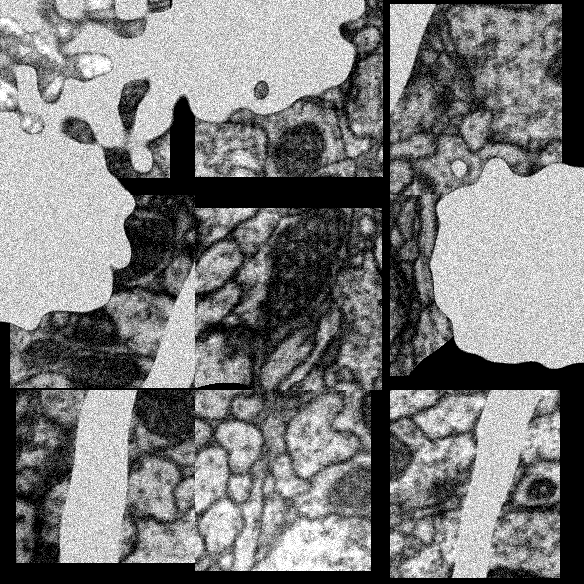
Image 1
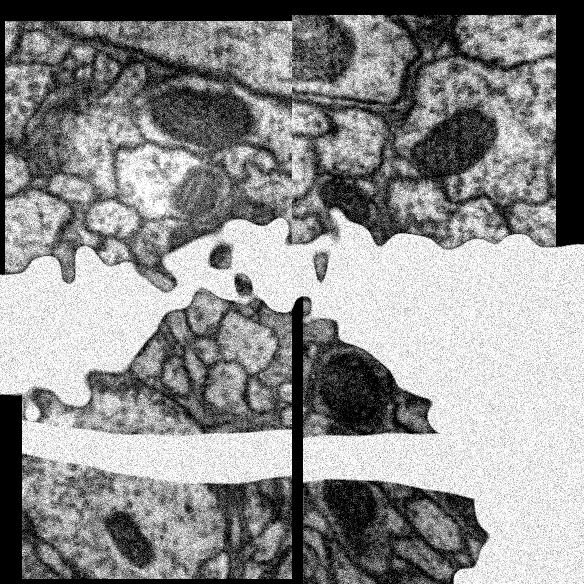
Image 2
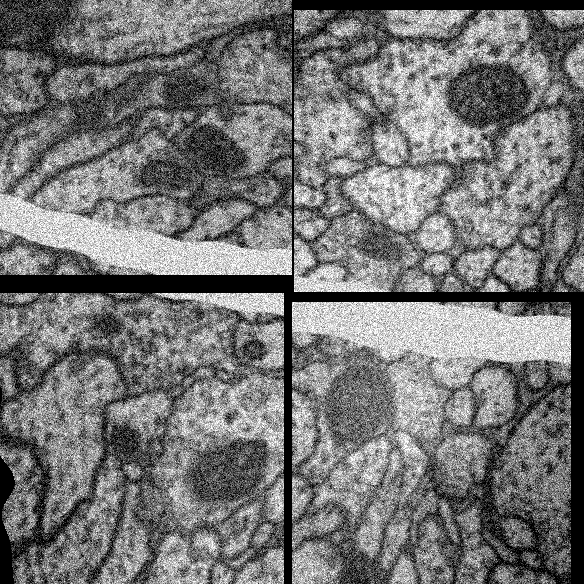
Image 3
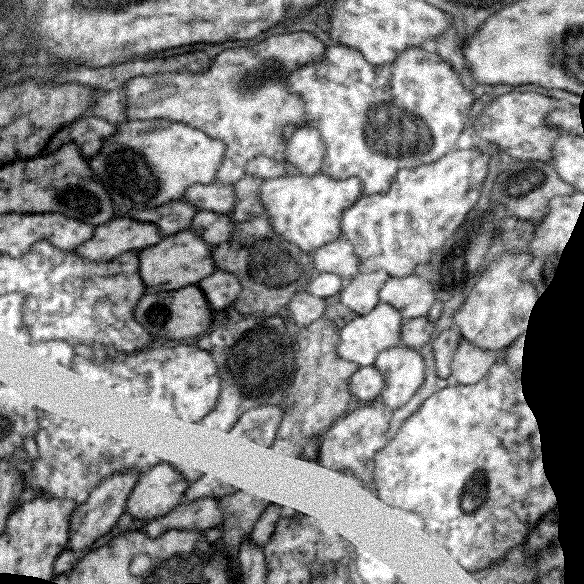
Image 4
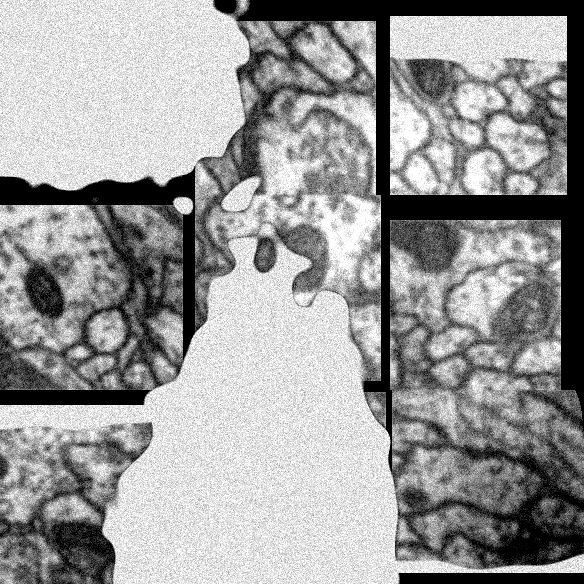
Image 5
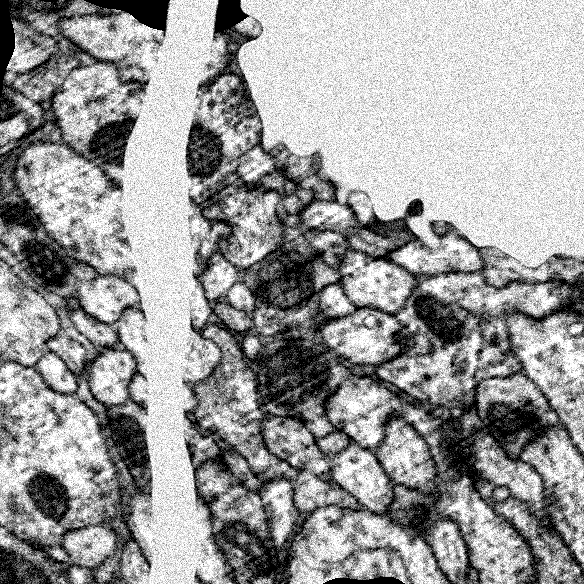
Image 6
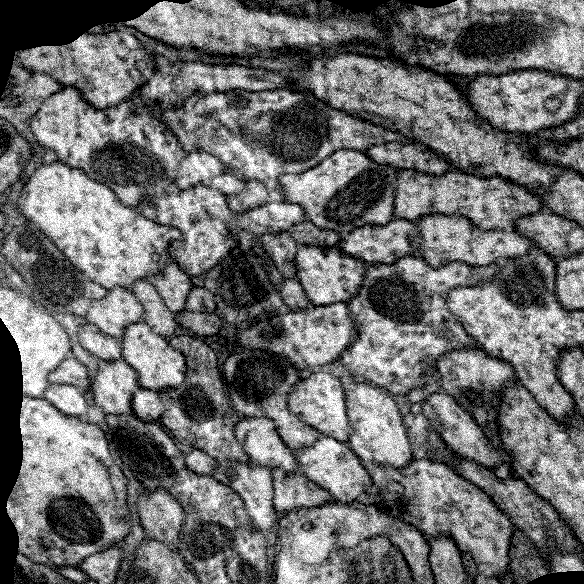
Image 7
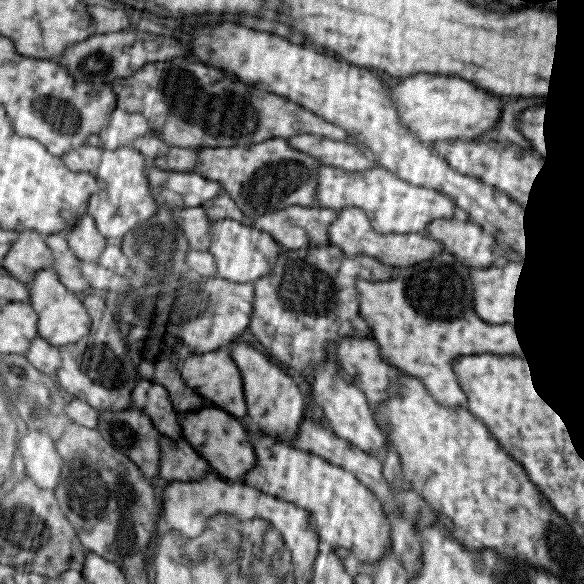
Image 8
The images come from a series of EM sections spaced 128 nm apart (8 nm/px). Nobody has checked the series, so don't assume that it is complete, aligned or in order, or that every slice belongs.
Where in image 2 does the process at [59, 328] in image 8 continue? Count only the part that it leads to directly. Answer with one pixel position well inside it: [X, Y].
[240, 340]

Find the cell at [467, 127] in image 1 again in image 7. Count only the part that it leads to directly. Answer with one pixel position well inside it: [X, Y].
[199, 166]

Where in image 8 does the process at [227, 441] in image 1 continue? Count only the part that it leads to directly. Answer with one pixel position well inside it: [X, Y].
[28, 254]

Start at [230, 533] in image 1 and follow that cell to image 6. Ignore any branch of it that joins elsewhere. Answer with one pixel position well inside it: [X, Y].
[109, 379]

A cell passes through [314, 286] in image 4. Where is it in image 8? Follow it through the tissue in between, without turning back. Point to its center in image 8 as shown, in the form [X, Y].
[112, 257]

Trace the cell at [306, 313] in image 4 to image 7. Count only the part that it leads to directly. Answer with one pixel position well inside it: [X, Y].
[207, 325]

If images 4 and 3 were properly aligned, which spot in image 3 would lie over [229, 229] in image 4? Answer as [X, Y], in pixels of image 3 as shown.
[338, 218]

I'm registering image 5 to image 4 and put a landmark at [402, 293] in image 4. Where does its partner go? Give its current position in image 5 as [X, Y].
[491, 105]

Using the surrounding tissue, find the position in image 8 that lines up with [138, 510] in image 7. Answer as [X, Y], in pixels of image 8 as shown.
[32, 465]

